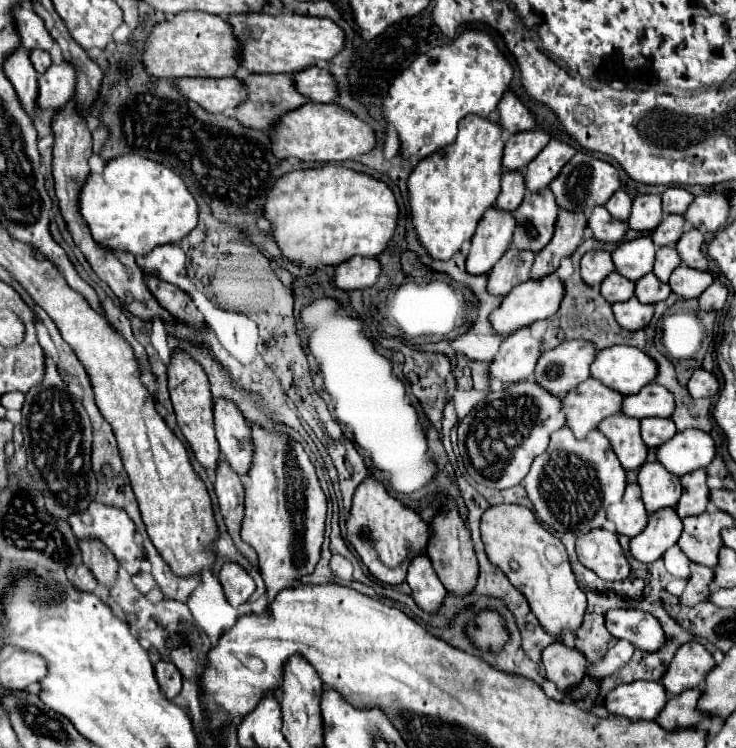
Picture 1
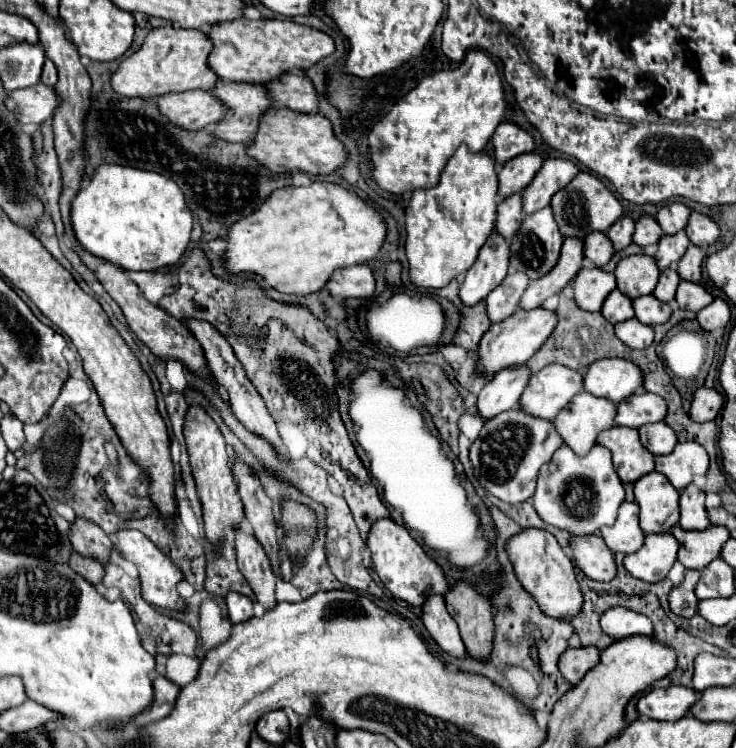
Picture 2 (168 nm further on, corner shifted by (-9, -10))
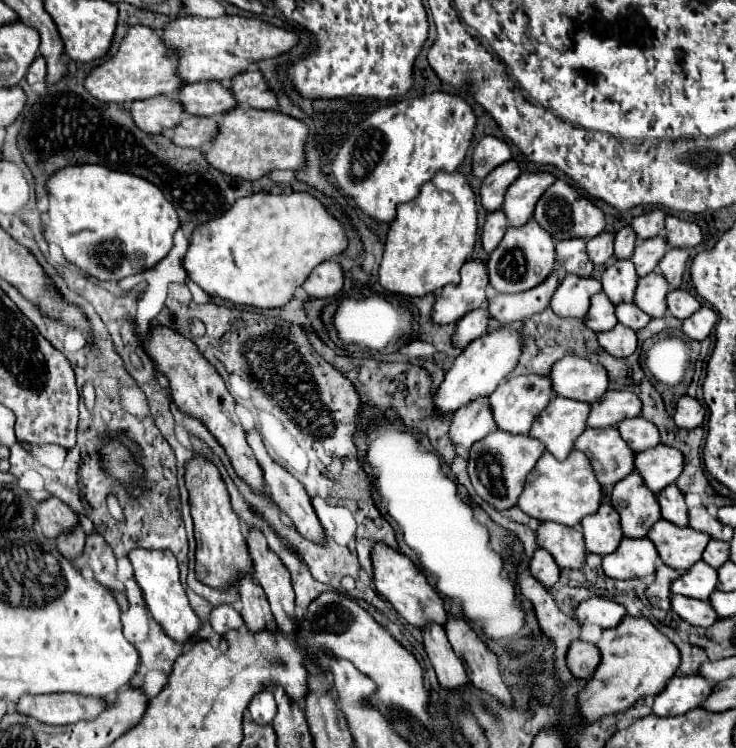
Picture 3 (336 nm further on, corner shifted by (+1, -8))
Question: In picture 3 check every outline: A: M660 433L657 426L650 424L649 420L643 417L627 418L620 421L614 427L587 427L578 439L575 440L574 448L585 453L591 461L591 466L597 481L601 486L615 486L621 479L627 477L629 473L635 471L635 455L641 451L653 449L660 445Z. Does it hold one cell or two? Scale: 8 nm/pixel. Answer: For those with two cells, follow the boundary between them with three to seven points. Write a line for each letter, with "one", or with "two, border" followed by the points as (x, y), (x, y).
A: two, border (616, 426), (624, 442), (635, 453)

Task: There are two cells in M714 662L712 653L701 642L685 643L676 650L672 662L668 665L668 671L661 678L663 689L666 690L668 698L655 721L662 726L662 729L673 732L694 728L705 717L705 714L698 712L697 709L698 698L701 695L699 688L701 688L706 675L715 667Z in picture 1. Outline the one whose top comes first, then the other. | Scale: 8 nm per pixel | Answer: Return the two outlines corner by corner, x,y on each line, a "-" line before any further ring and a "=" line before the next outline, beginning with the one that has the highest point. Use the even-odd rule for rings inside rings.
701,642
682,645
676,650
668,671
661,678
667,696
701,688
706,675
715,667
714,662
712,653
=
695,688
679,693
679,695
669,696
661,712
655,718
656,723
669,732
694,728
705,717
705,714
698,712
697,709
700,695
699,688

